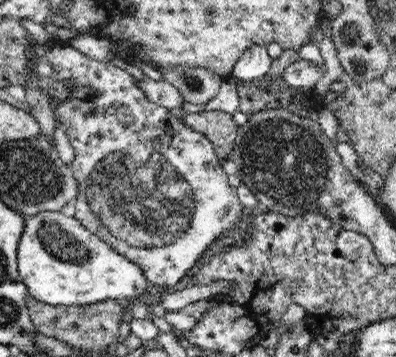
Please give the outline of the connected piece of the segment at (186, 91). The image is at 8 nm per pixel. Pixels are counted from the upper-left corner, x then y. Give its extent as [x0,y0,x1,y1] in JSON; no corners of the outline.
[160,68,222,104]

